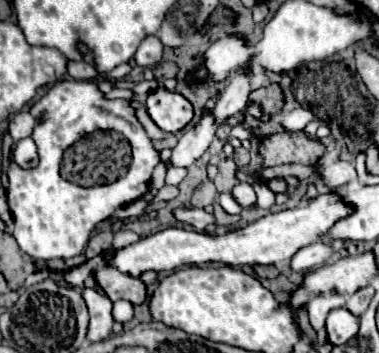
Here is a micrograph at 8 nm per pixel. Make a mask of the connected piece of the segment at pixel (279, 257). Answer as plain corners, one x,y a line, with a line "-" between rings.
326,192
316,198
310,198
306,206
282,210
276,214
268,214
246,228
228,232
224,236
210,236
206,232
188,232
182,228
166,228
152,236
146,236
130,246
114,250
108,256
108,264
116,270
138,278
142,272
172,272
182,264
206,264
206,262
222,262
228,266
244,266
244,264
278,264
290,260
300,248
316,242
324,236
338,220
350,216
354,208
338,194

